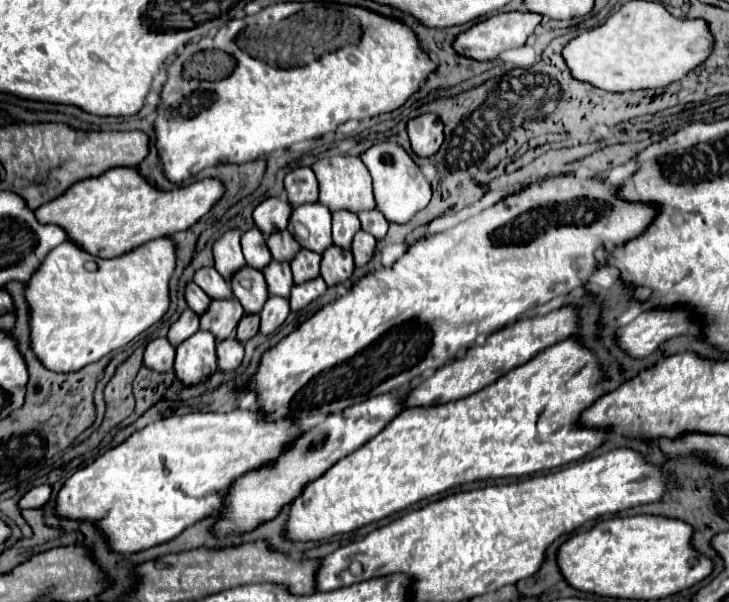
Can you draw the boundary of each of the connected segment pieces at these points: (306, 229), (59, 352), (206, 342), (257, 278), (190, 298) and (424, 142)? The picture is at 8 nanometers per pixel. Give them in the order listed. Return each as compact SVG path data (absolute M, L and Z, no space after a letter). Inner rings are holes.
M306 203L296 207L290 215L288 229L302 247L314 253L324 253L324 249L332 245L330 209L322 203Z
M170 239L148 241L114 259L90 257L86 251L82 251L70 241L64 241L62 245L54 247L40 263L36 273L32 273L24 289L24 297L30 307L30 347L36 353L38 361L54 373L78 371L102 359L110 351L120 349L138 333L160 321L170 303L168 281L174 273L174 263L176 253L174 243Z
M196 331L194 337L182 341L176 347L176 361L174 369L182 383L192 385L204 381L208 375L216 371L216 353L214 353L216 339L206 331Z
M244 265L242 269L238 269L232 275L230 283L232 283L234 297L244 307L244 313L258 313L258 309L262 309L262 305L266 303L266 297L268 297L268 289L266 289L266 281L258 269Z
M188 283L184 289L184 299L186 305L194 311L194 313L202 313L202 309L206 309L206 305L210 305L210 297L196 285L196 283Z
M424 113L408 121L408 137L412 149L420 157L434 155L442 145L442 121L436 113Z

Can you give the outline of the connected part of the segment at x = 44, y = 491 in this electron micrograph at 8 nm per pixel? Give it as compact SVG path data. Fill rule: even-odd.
M40 485L40 487L32 487L28 493L24 493L22 495L22 499L18 501L18 507L20 509L38 509L38 507L42 507L48 499L50 499L50 493L52 493L52 489L50 489L50 485Z

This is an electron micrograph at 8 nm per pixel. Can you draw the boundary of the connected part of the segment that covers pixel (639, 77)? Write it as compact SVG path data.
M628 1L604 25L574 37L562 49L562 57L574 79L610 93L624 93L680 81L690 69L706 61L712 43L706 21L676 19L656 1Z

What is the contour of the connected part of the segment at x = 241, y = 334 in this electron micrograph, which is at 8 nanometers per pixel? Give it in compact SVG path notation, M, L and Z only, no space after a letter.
M244 315L236 325L236 339L244 343L256 333L258 333L258 315Z

